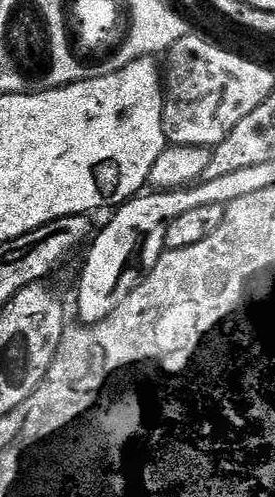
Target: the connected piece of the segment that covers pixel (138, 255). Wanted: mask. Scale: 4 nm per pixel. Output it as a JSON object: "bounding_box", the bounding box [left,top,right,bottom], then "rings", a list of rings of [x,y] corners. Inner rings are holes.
{"bounding_box":[77,180,219,324],"rings":[[[202,180],[183,190],[142,192],[136,198],[131,198],[116,207],[112,211],[113,219],[102,230],[100,227],[95,237],[88,243],[89,255],[81,266],[81,279],[77,282],[77,314],[81,317],[78,319],[82,323],[92,324],[111,316],[111,312],[115,312],[115,308],[119,308],[123,300],[127,300],[133,289],[155,268],[159,256],[165,253],[165,237],[171,220],[175,220],[175,216],[183,216],[183,212],[191,212],[194,208],[203,208],[207,204],[218,202],[217,189],[219,189],[218,183]]]}

